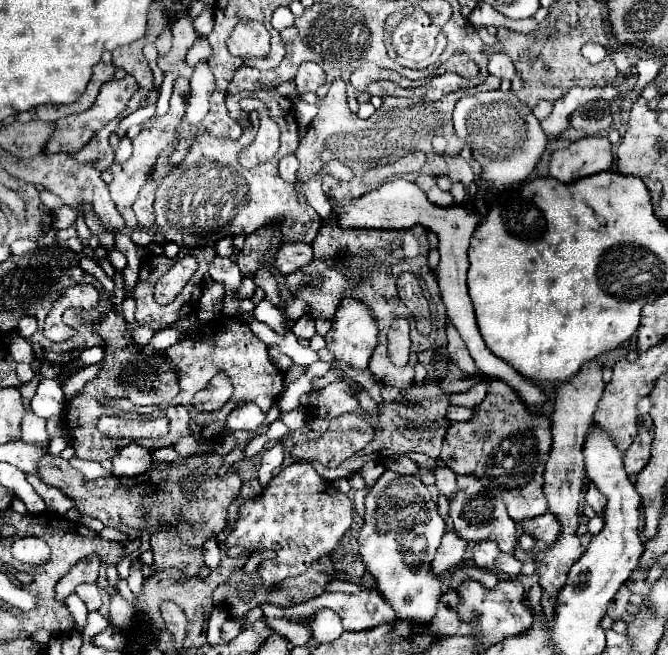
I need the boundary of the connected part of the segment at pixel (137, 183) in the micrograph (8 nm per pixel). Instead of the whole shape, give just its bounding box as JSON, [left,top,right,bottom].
[109,79,189,229]

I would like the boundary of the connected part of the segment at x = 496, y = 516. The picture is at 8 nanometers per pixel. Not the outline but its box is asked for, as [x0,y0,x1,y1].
[449,475,517,553]

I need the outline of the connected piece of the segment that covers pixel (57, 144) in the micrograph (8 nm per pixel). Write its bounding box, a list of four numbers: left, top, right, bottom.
[43,77,137,155]

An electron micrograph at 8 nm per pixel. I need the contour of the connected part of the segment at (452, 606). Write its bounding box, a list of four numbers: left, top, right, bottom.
[431,591,473,637]

